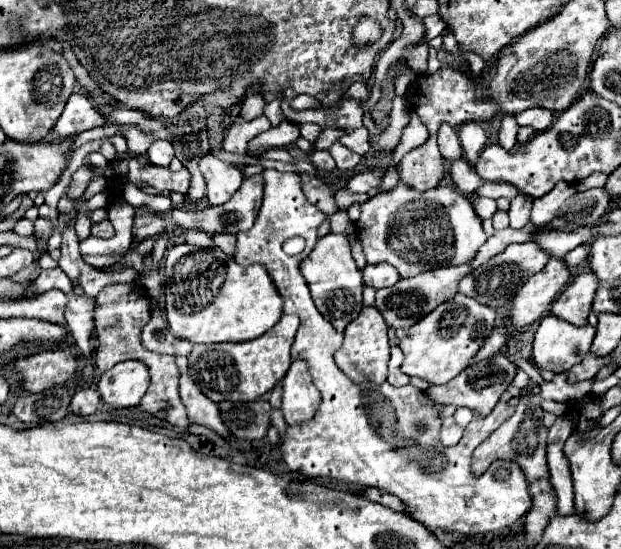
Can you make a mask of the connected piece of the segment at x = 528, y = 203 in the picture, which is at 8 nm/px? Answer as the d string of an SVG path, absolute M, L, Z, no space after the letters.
M518 195L512 203L510 203L510 227L522 227L530 221L530 207L532 207L532 199L528 195Z

